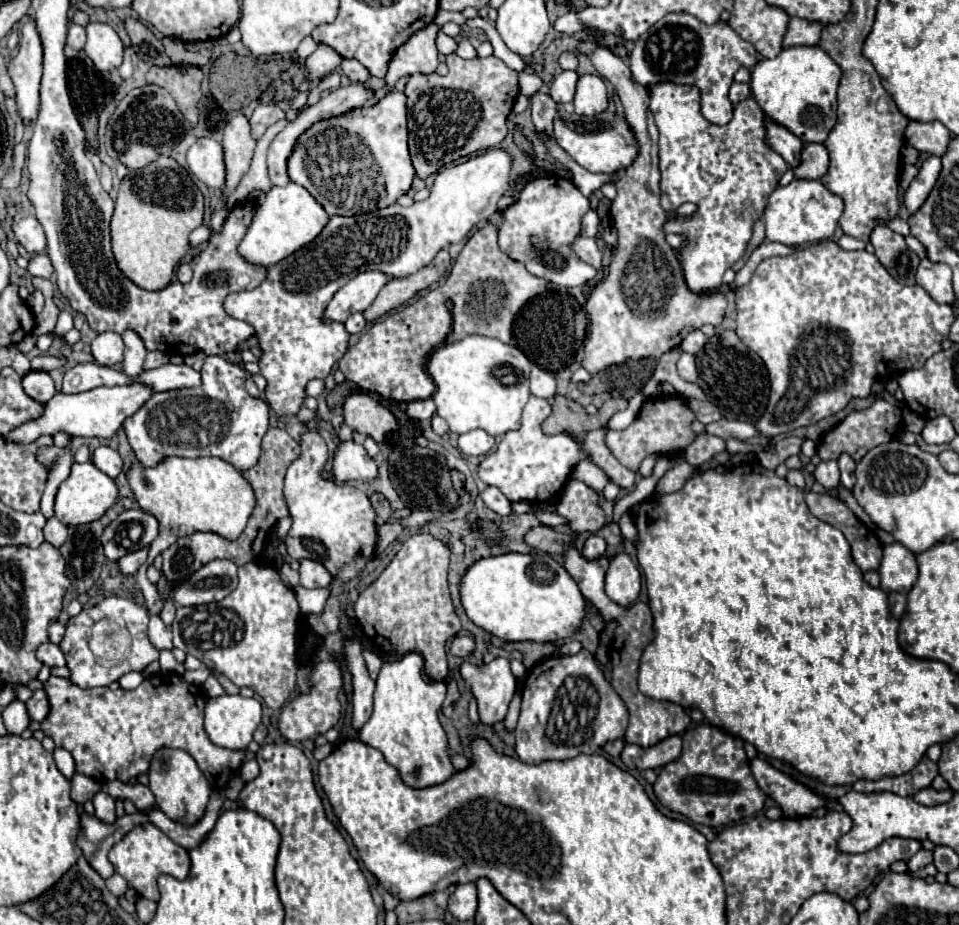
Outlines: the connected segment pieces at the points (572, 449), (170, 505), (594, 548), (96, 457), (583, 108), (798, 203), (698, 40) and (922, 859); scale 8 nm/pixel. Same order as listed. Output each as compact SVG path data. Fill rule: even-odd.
M530 396L528 404L522 410L522 420L518 430L506 432L502 442L498 444L496 452L490 452L478 466L478 476L484 484L496 486L510 502L548 502L558 504L562 490L572 474L572 470L578 466L578 462L590 458L598 468L606 472L610 482L618 484L620 488L632 488L634 486L634 472L622 466L612 452L608 450L604 436L608 428L596 428L590 430L584 440L576 440L576 436L570 436L566 432L546 436L542 432L542 422L550 414L550 404L544 398Z
M168 456L154 468L140 462L132 464L126 472L128 484L140 508L156 516L160 532L152 542L148 562L172 546L180 536L194 532L214 532L228 540L236 540L254 510L254 492L246 478L228 462L220 458L180 458Z
M590 536L582 548L582 556L588 560L596 560L606 551L606 543L604 539L598 536Z
M98 446L92 452L92 462L94 462L94 466L98 470L102 470L104 474L108 474L110 478L116 478L122 472L122 458L110 446Z
M580 76L576 96L574 96L574 112L584 116L596 116L608 108L608 92L606 84L600 76Z
M792 180L788 186L778 186L770 194L764 212L766 238L770 242L780 242L786 246L800 246L806 242L828 240L834 234L842 212L844 212L842 198L824 188L820 180Z
M672 12L638 38L628 62L632 78L644 88L662 82L698 86L702 116L712 124L728 124L732 120L732 102L728 100L728 90L734 74L742 66L752 68L758 62L758 52L724 22L704 26L704 22L692 18L690 14Z
M920 848L920 850L918 850L918 852L908 860L908 870L916 872L916 870L920 870L920 868L928 866L928 864L932 864L932 852L930 852L930 850Z

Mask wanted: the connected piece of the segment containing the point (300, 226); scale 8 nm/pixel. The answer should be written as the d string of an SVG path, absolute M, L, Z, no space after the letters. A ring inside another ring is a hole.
M288 182L282 188L272 186L270 192L266 194L264 202L258 206L258 212L256 212L242 244L238 246L238 250L248 262L268 268L268 266L284 260L292 252L300 250L308 242L312 242L324 230L328 220L330 220L330 216L326 214L326 210L314 200L314 196L304 186L300 186L296 182Z

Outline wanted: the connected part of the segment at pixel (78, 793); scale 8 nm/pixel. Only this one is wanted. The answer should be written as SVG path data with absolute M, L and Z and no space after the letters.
M78 772L70 778L70 784L72 784L72 800L78 804L92 800L96 790L100 790L100 784L94 778L88 778L88 776L78 774Z

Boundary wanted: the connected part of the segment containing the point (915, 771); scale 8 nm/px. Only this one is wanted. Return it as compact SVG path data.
M924 756L910 772L900 776L884 776L880 780L858 780L852 784L856 792L892 792L898 796L914 796L916 792L928 788L938 776L938 766L928 756Z

